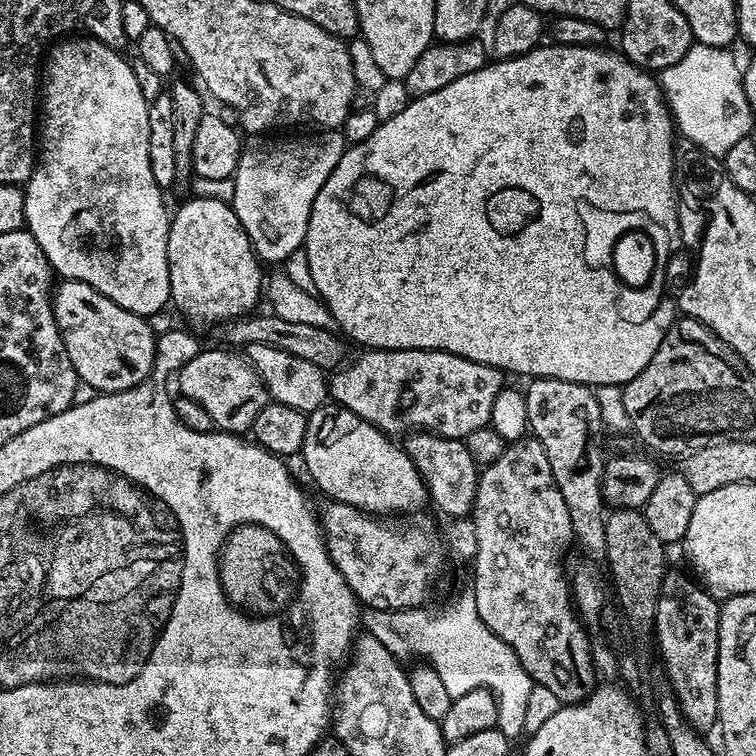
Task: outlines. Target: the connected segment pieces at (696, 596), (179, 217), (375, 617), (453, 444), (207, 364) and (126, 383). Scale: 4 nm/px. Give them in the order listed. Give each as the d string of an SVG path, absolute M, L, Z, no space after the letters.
M665 575L663 592L658 598L654 627L654 645L660 651L664 672L668 675L671 695L675 696L680 713L697 730L705 730L717 723L718 714L718 622L721 601L713 593L698 586L695 579Z
M198 195L191 199L171 213L168 226L171 303L182 315L204 326L247 316L262 300L262 264L250 238L229 201Z
M470 584L464 585L454 602L442 613L433 615L424 608L403 608L400 611L378 610L376 607L363 607L360 612L361 629L369 636L377 638L382 646L389 650L395 658L406 662L408 658L416 658L427 662L436 670L446 690L453 699L468 694L474 689L490 689L498 706L497 728L506 734L509 740L516 740L524 730L528 718L528 708L534 689L534 681L527 674L518 656L506 645L478 615L475 605L474 590Z
M408 434L403 437L405 454L414 462L422 482L428 487L428 499L448 516L467 517L476 500L478 465L464 440L435 434Z
M224 346L210 347L190 358L190 362L179 365L179 395L194 398L198 406L203 406L219 431L225 434L247 433L254 418L258 418L258 410L270 402L266 386L243 355L235 356L235 351Z
M61 279L54 288L52 313L62 342L66 346L66 354L76 371L77 381L94 386L97 394L119 394L131 388L141 387L147 381L144 379L151 374L152 368L157 367L157 333L152 332L151 326L148 325L151 323L145 317L118 306L118 302L110 302L110 298L94 290L94 286L77 280Z

